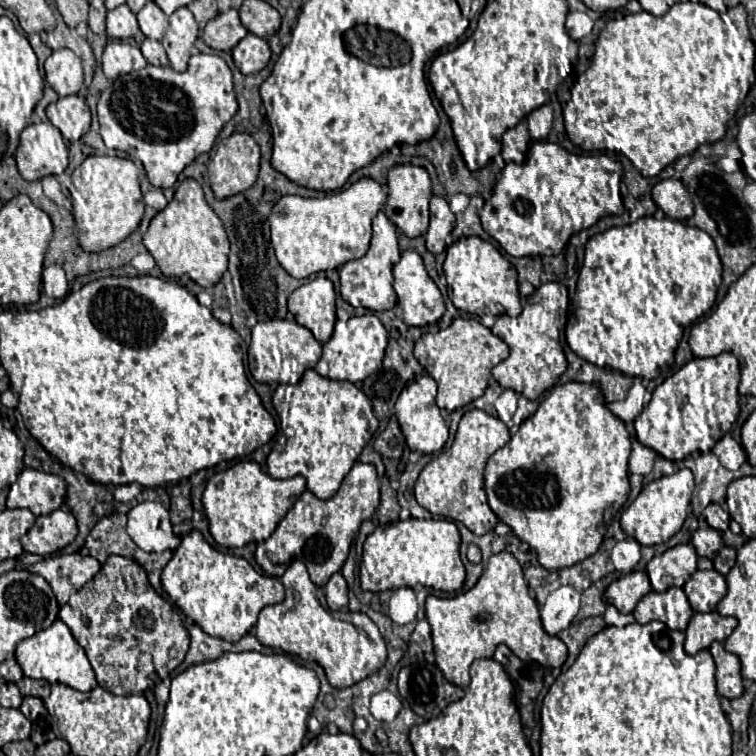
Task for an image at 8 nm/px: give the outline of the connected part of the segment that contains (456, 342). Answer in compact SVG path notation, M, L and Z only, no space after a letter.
M456 318L446 330L424 334L414 346L414 358L438 384L436 404L440 410L454 412L476 398L488 388L490 370L508 356L508 346L494 336L486 326L472 318Z

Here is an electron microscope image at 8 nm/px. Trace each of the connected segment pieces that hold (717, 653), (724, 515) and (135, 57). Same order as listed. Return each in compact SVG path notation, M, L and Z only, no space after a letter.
M714 642L710 646L710 654L714 656L714 662L716 662L718 694L726 696L728 700L738 698L744 692L742 676L740 676L740 660L734 654L726 652L722 642Z
M710 504L710 506L704 510L704 516L706 516L706 522L708 522L714 530L724 530L724 526L730 522L728 512L724 512L718 504Z
M112 40L104 48L102 70L108 80L116 80L122 74L130 74L132 70L142 70L148 62L144 60L138 46L124 44L120 40Z

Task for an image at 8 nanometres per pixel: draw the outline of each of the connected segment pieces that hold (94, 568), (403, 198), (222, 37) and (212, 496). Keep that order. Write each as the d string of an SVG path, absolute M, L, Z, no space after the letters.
M78 552L54 554L42 558L28 570L44 576L46 582L52 586L58 604L66 604L76 590L80 590L90 578L94 578L94 574L100 570L100 562Z
M400 164L400 166L394 166L388 170L388 184L386 186L388 186L388 200L382 210L388 216L388 220L400 232L404 232L408 238L422 236L428 226L428 200L432 196L428 172L424 168L418 168L412 164Z
M230 8L228 12L218 14L206 24L202 32L202 40L214 50L232 50L246 34L248 30L242 26L238 18L238 10Z
M238 462L206 482L202 504L210 524L210 534L222 548L242 548L250 542L264 542L304 490L306 480L302 476L274 480L264 474L256 462Z

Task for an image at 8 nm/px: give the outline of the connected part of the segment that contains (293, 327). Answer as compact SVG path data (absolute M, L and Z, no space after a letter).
M274 318L270 322L258 322L251 329L248 370L252 378L262 384L298 384L304 372L316 366L320 354L322 354L322 344L316 342L316 338L308 328L296 324L291 318Z

